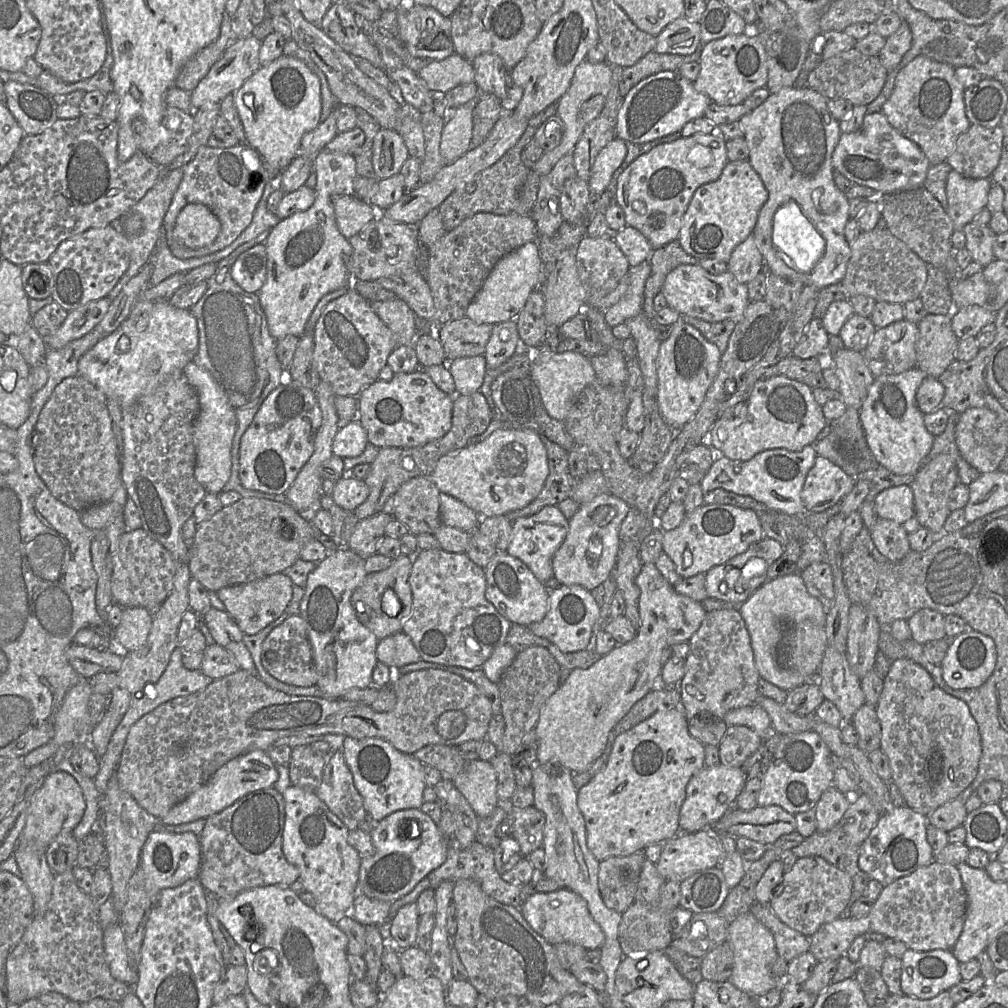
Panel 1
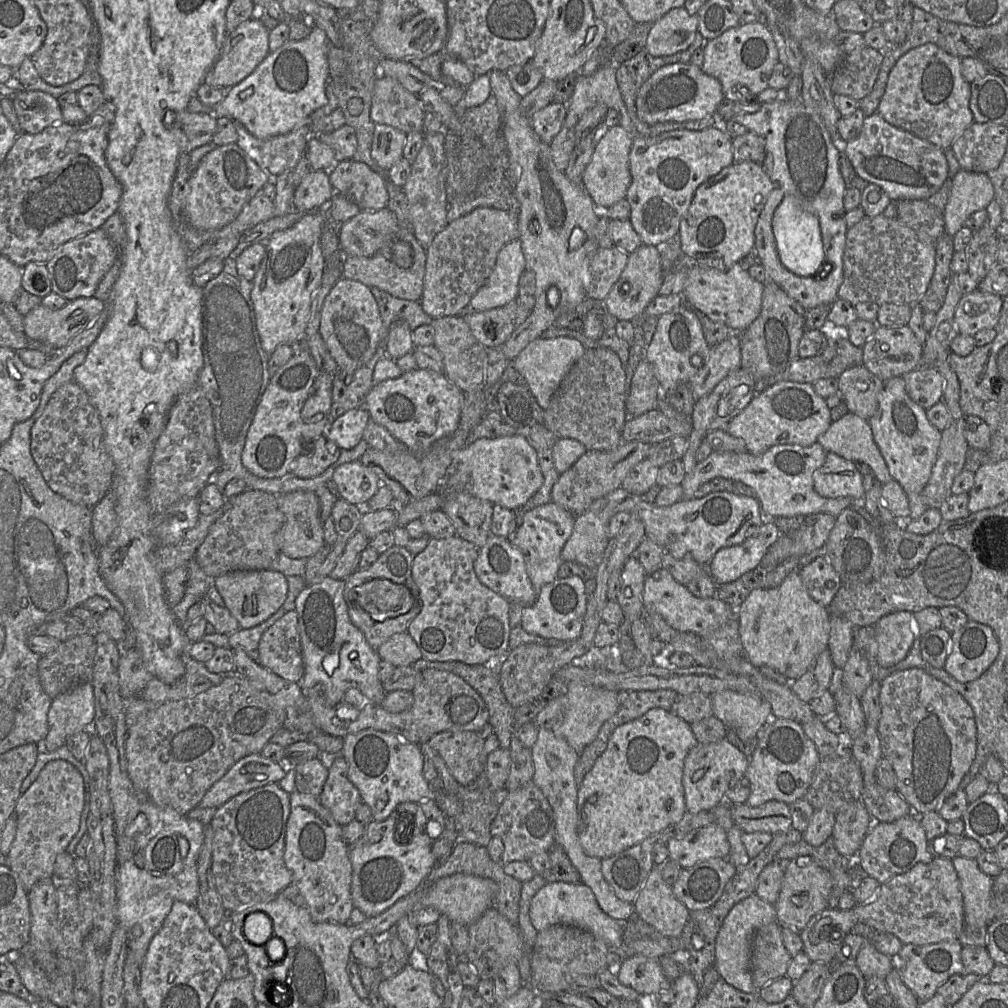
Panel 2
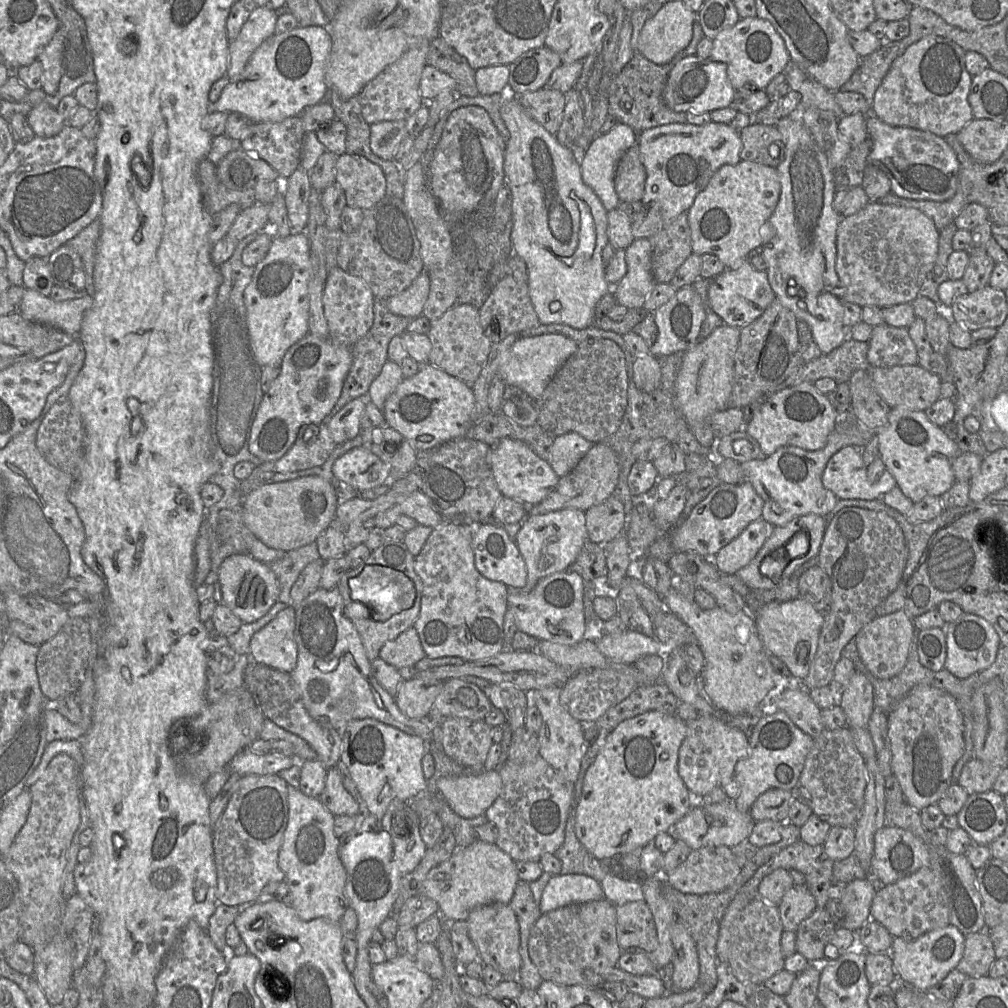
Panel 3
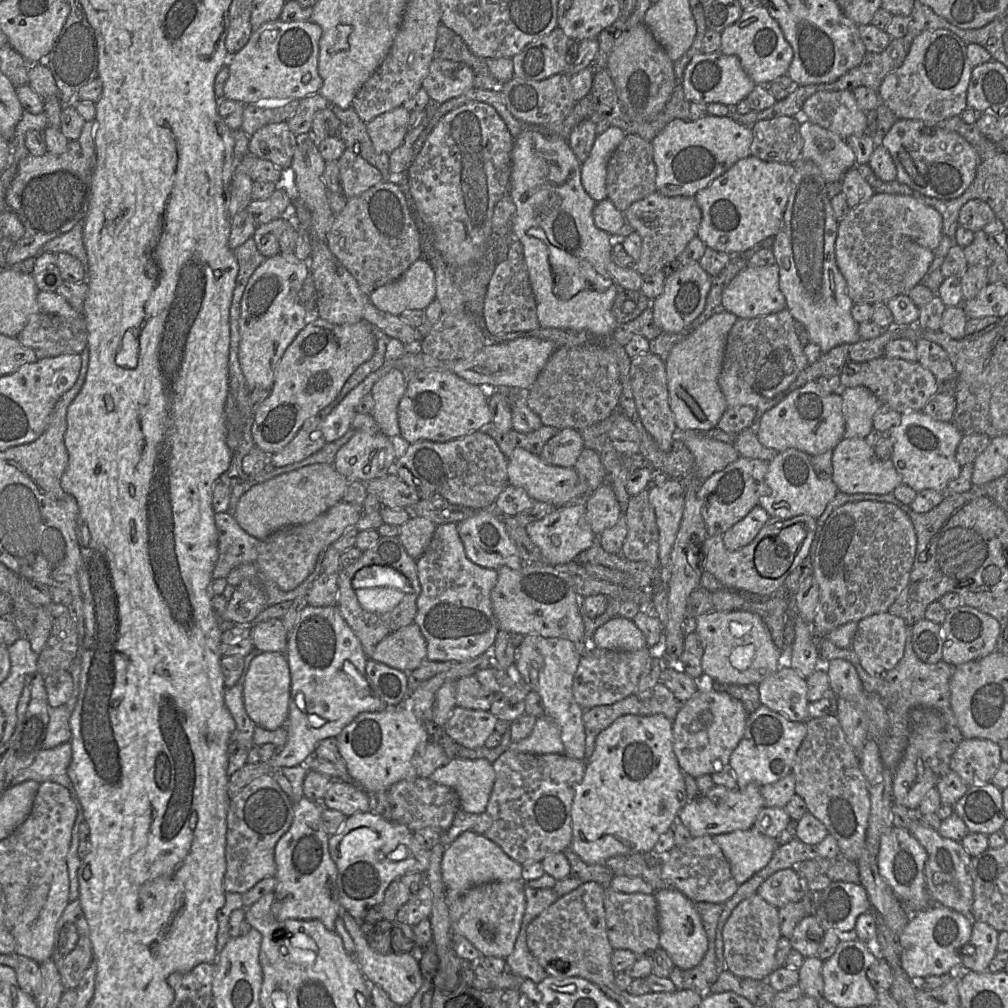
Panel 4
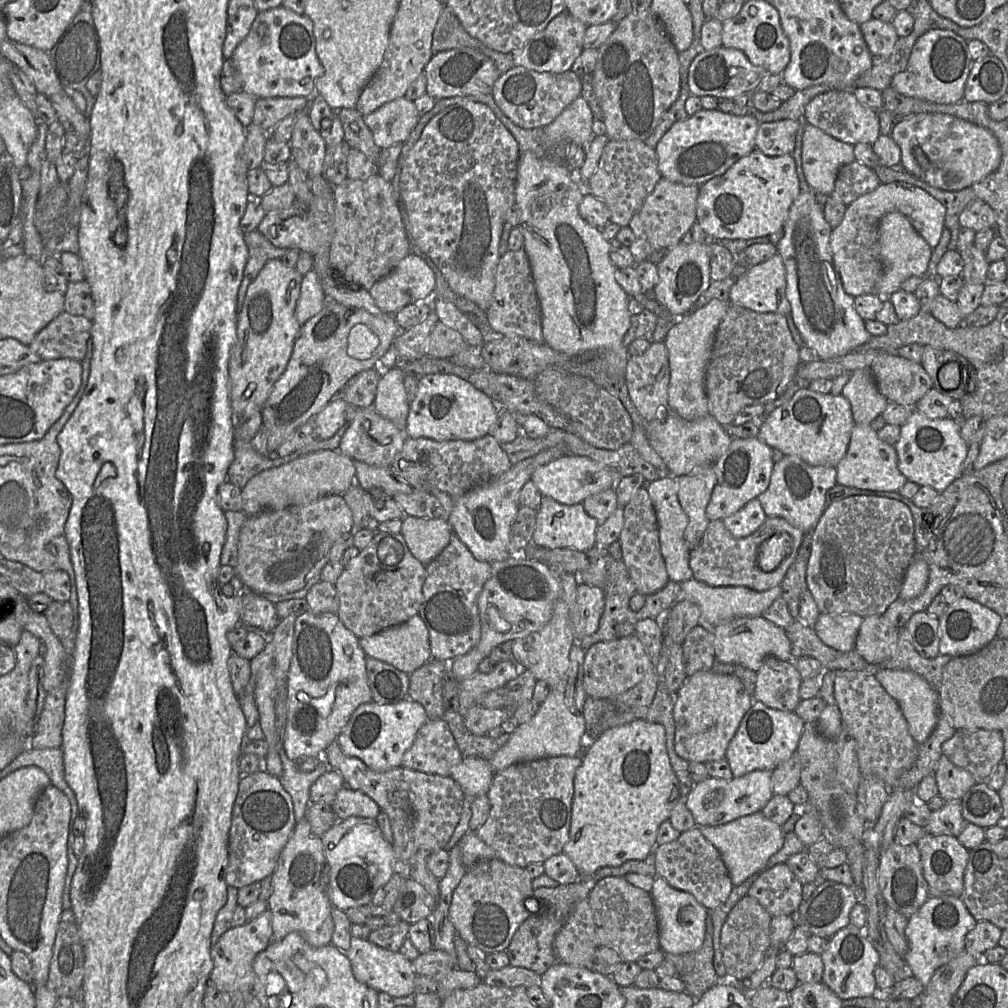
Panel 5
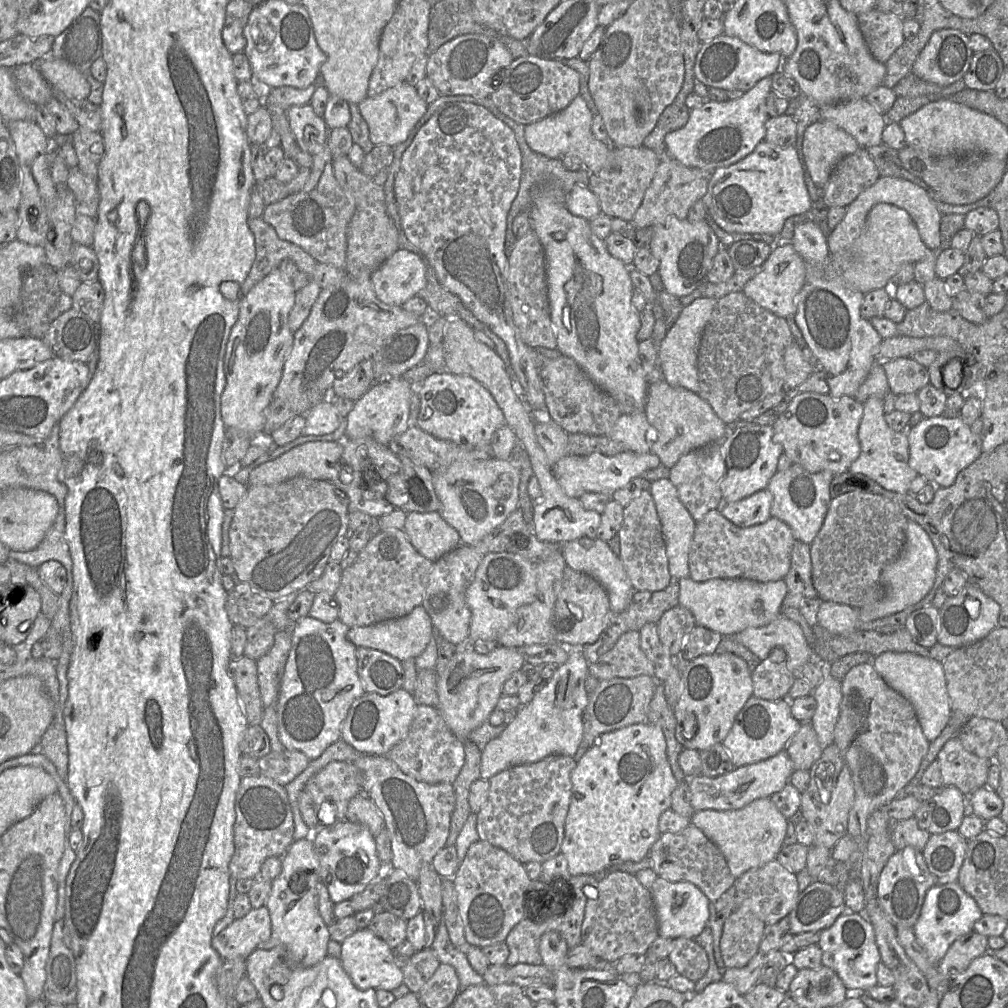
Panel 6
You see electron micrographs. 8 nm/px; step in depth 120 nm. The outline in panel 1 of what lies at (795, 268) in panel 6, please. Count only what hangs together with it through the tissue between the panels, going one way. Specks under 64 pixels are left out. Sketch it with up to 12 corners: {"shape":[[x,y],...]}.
{"shape":[[699,264],[670,271],[667,306],[709,323],[739,321],[747,284]]}

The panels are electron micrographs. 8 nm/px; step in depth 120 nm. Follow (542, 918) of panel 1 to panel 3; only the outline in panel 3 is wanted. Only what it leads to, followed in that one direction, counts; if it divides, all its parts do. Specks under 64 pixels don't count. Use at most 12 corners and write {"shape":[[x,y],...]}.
{"shape":[[552,876],[540,902],[541,914],[606,899],[593,878]]}

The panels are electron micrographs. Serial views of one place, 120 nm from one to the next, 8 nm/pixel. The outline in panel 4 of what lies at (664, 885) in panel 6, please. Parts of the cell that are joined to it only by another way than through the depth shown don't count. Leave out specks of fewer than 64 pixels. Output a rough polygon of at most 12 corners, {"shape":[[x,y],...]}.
{"shape":[[654,892],[659,947],[675,967],[703,959],[707,936],[694,903]]}

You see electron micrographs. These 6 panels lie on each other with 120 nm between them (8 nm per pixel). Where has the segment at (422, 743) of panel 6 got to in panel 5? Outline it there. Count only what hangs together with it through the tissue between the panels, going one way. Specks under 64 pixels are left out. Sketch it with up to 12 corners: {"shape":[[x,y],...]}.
{"shape":[[428,719],[402,767],[449,776],[462,760],[448,724]]}

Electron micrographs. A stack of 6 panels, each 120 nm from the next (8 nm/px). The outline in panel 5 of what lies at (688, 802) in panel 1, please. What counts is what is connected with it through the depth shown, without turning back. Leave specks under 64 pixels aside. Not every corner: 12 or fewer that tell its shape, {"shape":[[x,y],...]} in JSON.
{"shape":[[735,675],[689,676],[675,695],[674,748],[724,759],[753,702]]}

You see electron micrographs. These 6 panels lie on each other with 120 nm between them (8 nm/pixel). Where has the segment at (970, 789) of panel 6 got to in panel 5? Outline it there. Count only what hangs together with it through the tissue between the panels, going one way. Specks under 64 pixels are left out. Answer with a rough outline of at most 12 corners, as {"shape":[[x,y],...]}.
{"shape":[[944,754],[934,774],[945,802],[961,800],[977,783]]}

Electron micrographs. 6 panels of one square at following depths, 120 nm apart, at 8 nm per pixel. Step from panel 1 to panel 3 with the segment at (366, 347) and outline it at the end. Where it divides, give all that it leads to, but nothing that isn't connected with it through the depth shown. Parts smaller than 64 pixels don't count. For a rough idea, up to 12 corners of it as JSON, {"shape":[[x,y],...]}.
{"shape":[[338,265],[322,295],[329,337],[350,347],[373,324],[374,298]]}

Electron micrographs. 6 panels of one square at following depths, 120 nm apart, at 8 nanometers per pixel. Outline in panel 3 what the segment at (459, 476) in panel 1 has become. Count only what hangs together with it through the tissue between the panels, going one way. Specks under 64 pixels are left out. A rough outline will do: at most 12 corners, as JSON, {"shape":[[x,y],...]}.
{"shape":[[503,438],[488,461],[502,497],[533,506],[560,477],[524,442]]}

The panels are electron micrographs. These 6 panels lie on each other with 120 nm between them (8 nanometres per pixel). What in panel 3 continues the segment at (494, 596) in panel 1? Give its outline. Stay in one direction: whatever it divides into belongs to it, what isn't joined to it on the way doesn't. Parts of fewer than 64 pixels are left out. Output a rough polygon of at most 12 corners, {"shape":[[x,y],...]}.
{"shape":[[493,523],[473,528],[479,573],[521,589],[526,564],[515,541]]}

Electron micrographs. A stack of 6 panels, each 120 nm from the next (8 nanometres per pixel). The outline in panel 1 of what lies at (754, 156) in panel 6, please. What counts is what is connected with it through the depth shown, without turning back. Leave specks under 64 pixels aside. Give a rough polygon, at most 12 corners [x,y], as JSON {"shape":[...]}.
{"shape":[[748,160],[695,190],[677,241],[727,263],[768,191]]}

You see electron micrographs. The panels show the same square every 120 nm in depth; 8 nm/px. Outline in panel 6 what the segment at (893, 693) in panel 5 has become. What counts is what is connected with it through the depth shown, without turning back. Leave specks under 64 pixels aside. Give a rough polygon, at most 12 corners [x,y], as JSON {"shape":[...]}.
{"shape":[[888,651],[873,666],[911,702],[926,739],[952,715],[943,663]]}

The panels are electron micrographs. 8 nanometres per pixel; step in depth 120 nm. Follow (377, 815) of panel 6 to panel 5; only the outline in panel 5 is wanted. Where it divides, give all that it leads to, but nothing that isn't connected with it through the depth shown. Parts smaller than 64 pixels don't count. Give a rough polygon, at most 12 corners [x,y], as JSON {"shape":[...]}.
{"shape":[[347,785],[331,807],[339,821],[349,817],[376,819],[379,806]]}

